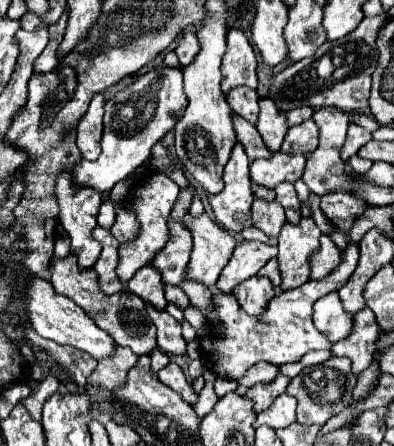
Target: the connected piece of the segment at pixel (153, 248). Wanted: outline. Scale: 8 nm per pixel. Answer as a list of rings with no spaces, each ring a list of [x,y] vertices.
[[[148,174],[142,184],[138,186],[138,198],[136,198],[136,218],[140,222],[140,234],[134,242],[120,244],[120,262],[118,262],[118,278],[122,282],[128,282],[136,270],[150,264],[150,260],[156,256],[158,250],[164,248],[168,240],[168,216],[172,212],[172,206],[180,194],[180,188],[176,182],[172,182],[166,174]]]

